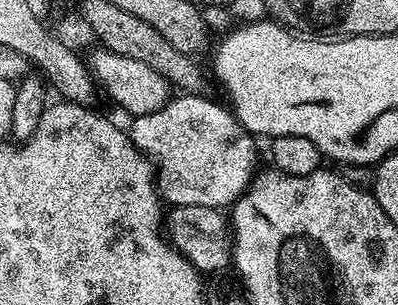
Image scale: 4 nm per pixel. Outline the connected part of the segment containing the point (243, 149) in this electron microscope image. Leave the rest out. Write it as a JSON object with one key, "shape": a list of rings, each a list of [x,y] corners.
{"shape":[[[176,95],[158,111],[131,118],[132,142],[154,162],[158,170],[158,192],[167,204],[169,201],[169,206],[201,205],[211,209],[228,207],[247,193],[248,186],[252,184],[254,170],[257,168],[253,134],[227,108],[224,110],[208,99],[204,95]]]}

